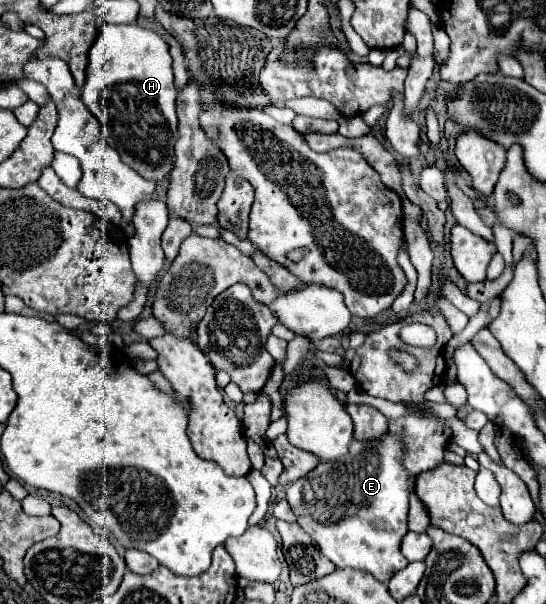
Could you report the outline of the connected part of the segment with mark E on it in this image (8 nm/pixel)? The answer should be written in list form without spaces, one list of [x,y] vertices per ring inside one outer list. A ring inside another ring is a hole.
[[[385,433],[373,441],[353,441],[349,453],[339,461],[319,463],[305,477],[287,487],[287,501],[297,515],[297,523],[311,535],[319,551],[337,567],[365,569],[381,583],[387,583],[399,569],[407,567],[401,553],[401,539],[407,533],[409,495],[415,491],[415,475],[403,467],[405,443],[399,435]]]

